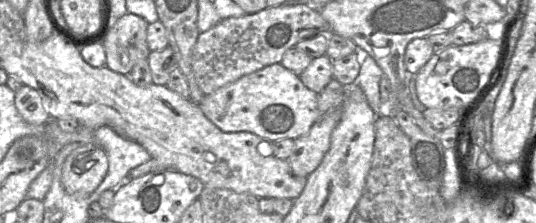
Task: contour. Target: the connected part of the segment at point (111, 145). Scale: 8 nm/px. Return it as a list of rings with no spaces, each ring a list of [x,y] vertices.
[[[108,126],[95,129],[94,139],[106,152],[109,168],[98,192],[90,198],[88,207],[91,203],[98,201],[104,191],[115,190],[127,180],[132,169],[151,159],[148,151],[141,145],[118,135]]]

